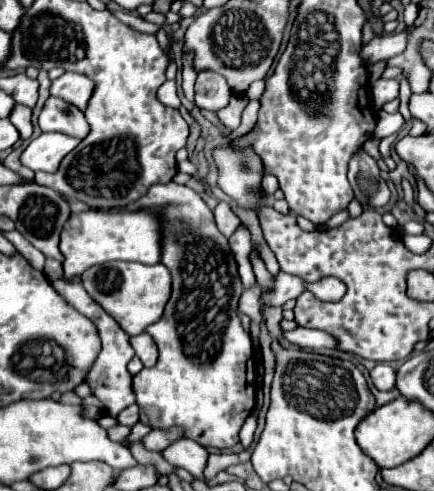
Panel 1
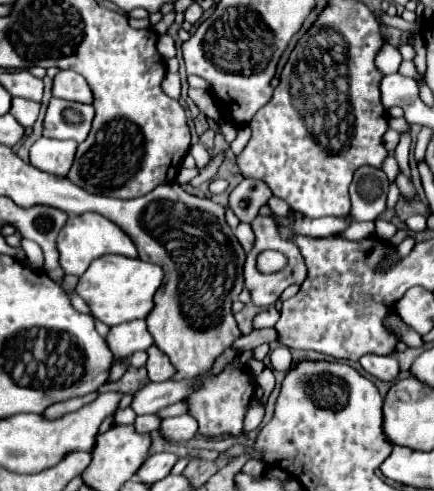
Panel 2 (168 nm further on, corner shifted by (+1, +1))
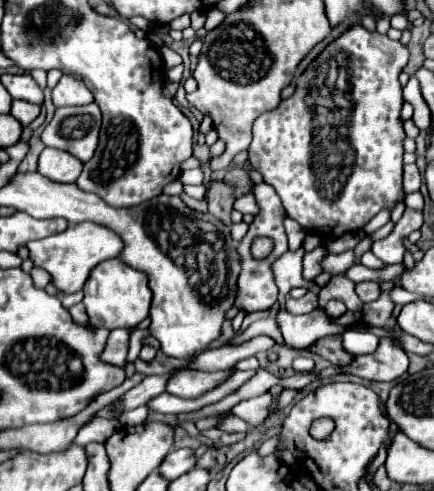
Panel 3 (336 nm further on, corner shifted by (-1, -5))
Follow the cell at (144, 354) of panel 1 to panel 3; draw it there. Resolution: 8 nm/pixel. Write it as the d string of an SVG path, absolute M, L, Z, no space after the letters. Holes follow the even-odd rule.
M177 368L173 370L171 378L167 380L165 392L175 394L179 398L197 398L221 382L229 378L229 372L199 372L191 368Z

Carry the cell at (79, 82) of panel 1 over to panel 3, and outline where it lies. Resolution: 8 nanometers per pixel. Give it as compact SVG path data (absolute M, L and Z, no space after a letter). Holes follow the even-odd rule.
M63 76L57 82L57 86L53 88L55 108L59 108L59 106L83 106L83 104L91 104L91 102L93 102L93 94L89 92L89 88L73 76Z

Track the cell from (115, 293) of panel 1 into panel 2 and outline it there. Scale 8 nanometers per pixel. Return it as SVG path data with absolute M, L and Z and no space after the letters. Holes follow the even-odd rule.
M107 254L91 262L87 272L79 278L77 294L87 302L93 318L107 326L123 324L135 318L145 318L153 308L153 294L163 282L163 270L157 264L119 254Z

